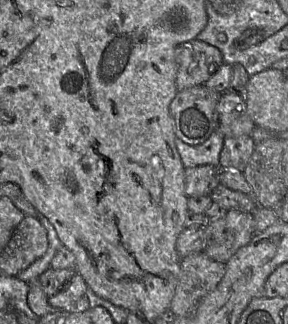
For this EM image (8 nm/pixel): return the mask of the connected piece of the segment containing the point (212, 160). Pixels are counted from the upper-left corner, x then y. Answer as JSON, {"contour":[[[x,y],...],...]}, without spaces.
{"contour":[[[216,130],[210,137],[199,145],[189,145],[176,137],[175,144],[185,168],[200,165],[220,167],[220,152],[223,147],[224,137]]]}

